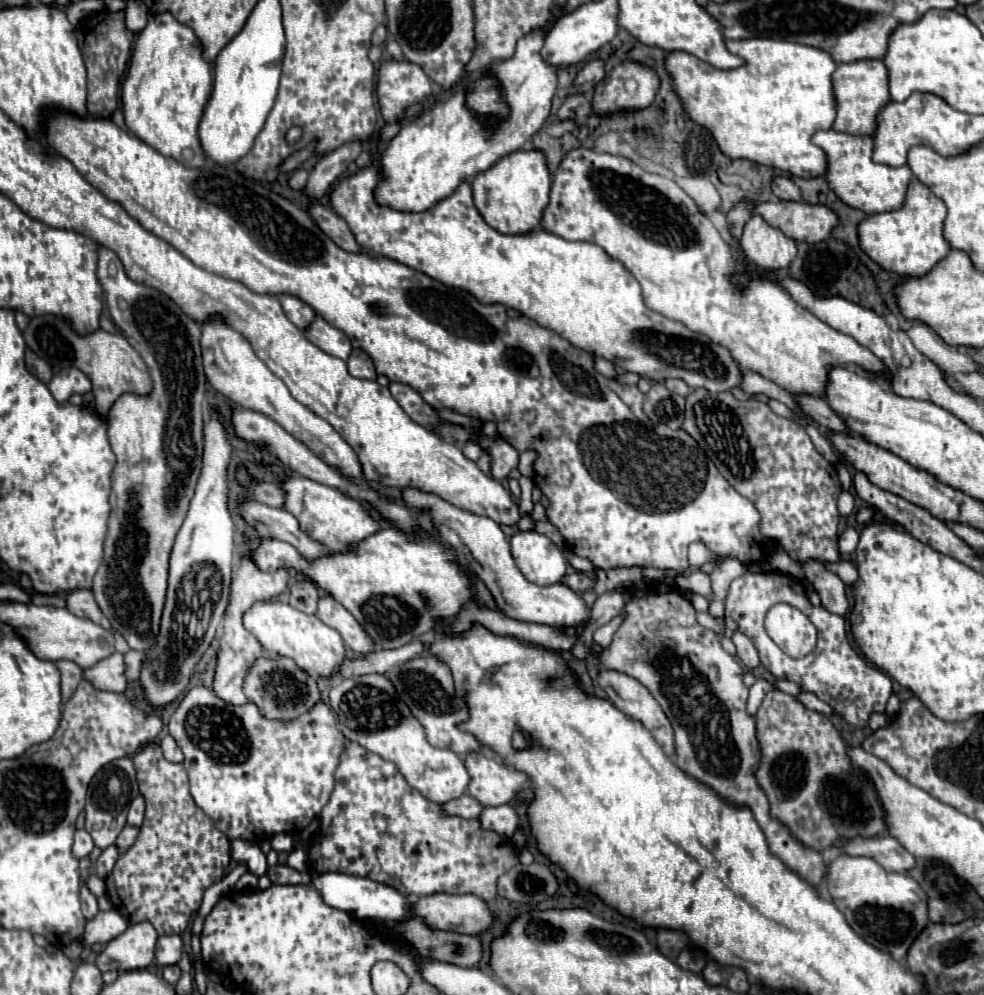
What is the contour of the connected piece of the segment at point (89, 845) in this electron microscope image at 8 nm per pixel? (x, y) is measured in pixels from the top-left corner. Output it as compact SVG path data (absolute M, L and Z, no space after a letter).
M78 830L78 832L74 834L74 844L72 844L72 854L74 854L74 858L76 858L76 860L86 858L86 856L92 852L92 848L94 848L94 842L92 842L90 834L88 834L86 830Z

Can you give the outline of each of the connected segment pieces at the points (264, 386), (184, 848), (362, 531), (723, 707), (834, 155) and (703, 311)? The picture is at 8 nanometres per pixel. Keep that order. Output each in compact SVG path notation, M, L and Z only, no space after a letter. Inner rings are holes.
M212 318L210 322L206 322L202 326L200 344L202 344L204 372L214 390L218 390L220 394L224 394L226 398L230 398L234 404L238 404L242 408L250 408L250 410L270 416L288 434L292 434L294 438L304 442L316 456L320 456L328 464L340 468L342 474L354 476L354 478L362 476L362 466L358 462L358 456L346 444L346 440L326 420L322 420L312 410L308 410L306 406L302 406L300 402L296 402L292 398L286 384L266 368L266 364L254 354L254 350L246 338L242 338L236 330L228 328L222 320Z
M150 742L140 748L140 752L136 752L132 760L136 766L138 788L146 802L146 816L136 842L118 858L112 874L106 878L106 892L114 908L130 924L148 920L158 934L180 934L188 926L194 912L198 912L206 888L226 876L230 864L230 840L224 832L216 830L212 820L196 806L188 790L188 774L184 770L184 764L168 762L162 756L158 742Z
M298 474L286 476L280 482L280 488L284 492L282 508L286 512L292 512L292 516L296 516L302 532L306 530L306 534L312 536L312 540L324 544L324 548L332 552L344 552L352 542L360 542L378 530L378 524L370 518L370 514L362 508L362 504L354 498L344 496L336 488L318 484Z
M654 586L632 594L632 598L644 596L652 600L646 610L650 616L626 616L612 644L596 654L596 658L604 668L624 672L650 690L674 728L676 764L712 786L732 804L752 808L770 850L790 870L818 886L826 872L822 854L802 846L786 826L768 814L768 798L754 778L760 762L760 746L756 740L754 716L746 714L748 688L742 682L742 666L724 652L714 630L706 630L696 622L696 610L690 604L680 606L680 602L674 602L674 598L670 600L666 594L658 600ZM650 624L660 624L660 630L656 628L650 632ZM760 808L762 812L758 812Z
M826 130L826 132L816 132L812 142L826 152L828 156L826 180L830 188L840 196L842 202L866 214L892 212L904 204L908 184L914 178L912 170L908 166L890 168L886 164L872 162L874 140L870 136L852 136L852 134L844 134L836 130Z
M588 148L570 150L552 176L550 202L544 208L540 224L546 232L552 232L564 240L600 244L608 256L616 256L616 260L620 260L620 264L636 276L648 308L668 316L670 320L680 320L692 332L700 332L710 340L716 340L716 344L732 352L732 358L742 370L758 372L788 392L824 396L828 370L832 366L860 366L868 374L888 378L888 368L872 352L868 352L868 348L860 346L852 340L852 336L824 324L812 312L794 302L776 282L758 278L748 284L748 290L736 292L730 278L732 274L746 270L744 264L734 258L736 254L732 252L732 246L720 236L714 224L680 186L664 176L642 170L628 158L606 152L598 154Z

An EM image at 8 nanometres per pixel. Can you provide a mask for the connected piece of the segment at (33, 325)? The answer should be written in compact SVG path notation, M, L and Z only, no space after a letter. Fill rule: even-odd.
M34 316L30 318L26 330L24 330L26 346L42 360L46 360L50 366L66 368L74 366L82 370L90 382L92 382L92 394L96 398L96 410L100 416L104 416L110 406L116 402L116 398L124 392L134 394L148 394L150 392L150 376L146 370L146 364L142 362L140 354L128 344L128 340L122 334L110 334L102 328L98 328L92 334L80 336L72 330L70 322L60 316Z

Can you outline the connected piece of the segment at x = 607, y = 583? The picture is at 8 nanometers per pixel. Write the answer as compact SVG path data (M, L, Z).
M640 566L596 570L596 584L594 584L594 588L592 590L586 590L582 596L584 596L584 600L588 600L588 608L592 608L594 600L600 594L604 594L604 592L608 592L608 590L612 590L612 588L624 584L624 582L632 582L634 584L638 580L644 580L644 572L642 572Z

